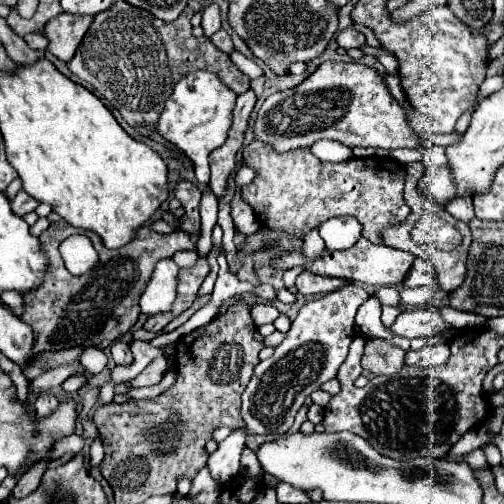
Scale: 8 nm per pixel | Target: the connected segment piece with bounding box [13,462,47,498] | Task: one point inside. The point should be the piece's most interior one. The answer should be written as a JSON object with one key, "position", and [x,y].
{"position":[30,480]}

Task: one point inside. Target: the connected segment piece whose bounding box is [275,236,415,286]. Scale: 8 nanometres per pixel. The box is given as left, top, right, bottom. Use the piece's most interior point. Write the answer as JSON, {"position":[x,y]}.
{"position":[377,264]}

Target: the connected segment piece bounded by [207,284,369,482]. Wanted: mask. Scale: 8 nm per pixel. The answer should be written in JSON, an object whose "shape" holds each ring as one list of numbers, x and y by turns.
{"shape":[[345,284,343,288,329,292,299,310,297,318,291,322,289,332,285,334,273,356,255,366,255,374,243,392,243,426,239,430,233,430,223,442,219,442,217,450,209,454,207,466,215,482,231,480,233,476,237,476,241,468,241,452,249,434,267,434,269,428,273,434,287,434,293,426,297,410,303,406,307,396,313,390,319,390,323,382,337,378,337,370,345,362,349,344,355,336,355,312,367,298,369,294,363,288,355,284]]}

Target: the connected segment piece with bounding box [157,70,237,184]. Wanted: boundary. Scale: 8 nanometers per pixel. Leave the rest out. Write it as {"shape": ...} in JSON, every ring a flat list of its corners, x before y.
{"shape":[[195,70,185,74,173,88,171,96,167,98,163,112,157,120,157,132,175,144,187,158,195,164,195,178,201,184,209,182,209,164,207,156,219,148,231,130,233,124,233,108,235,108,237,94,229,90,219,76,209,70]]}

